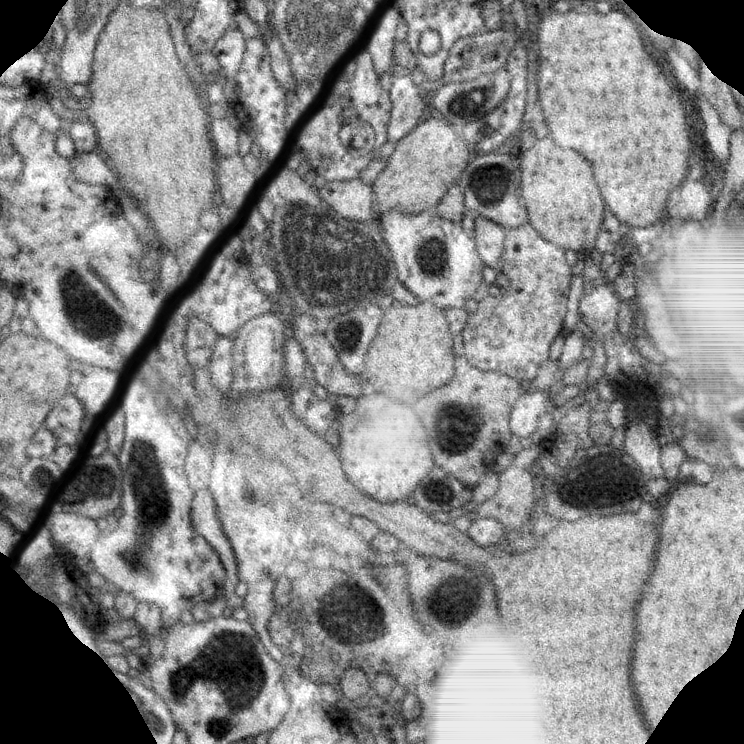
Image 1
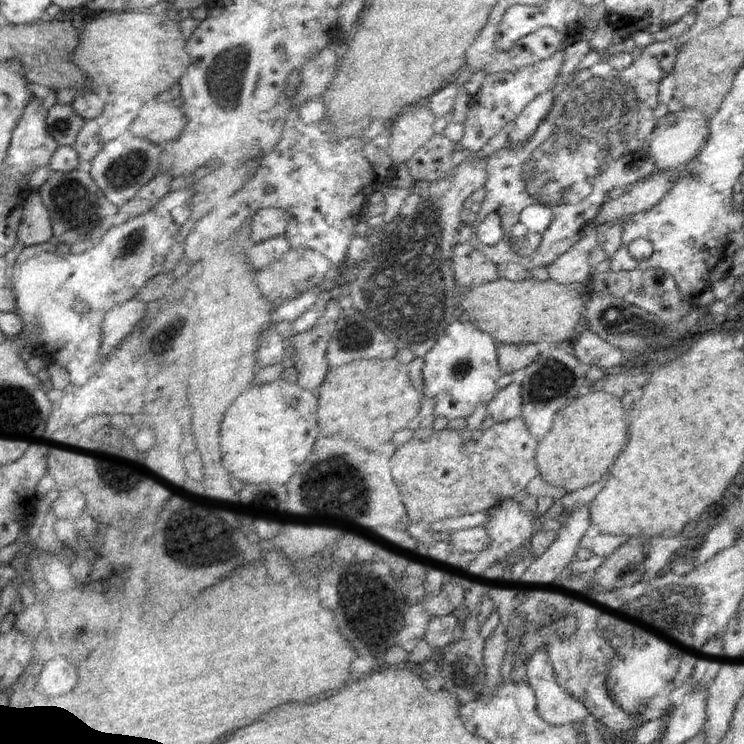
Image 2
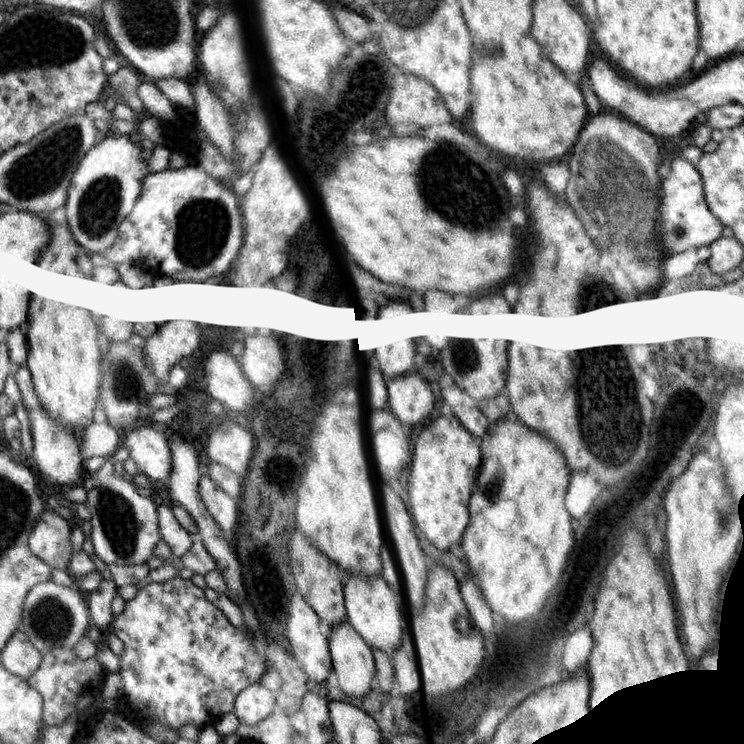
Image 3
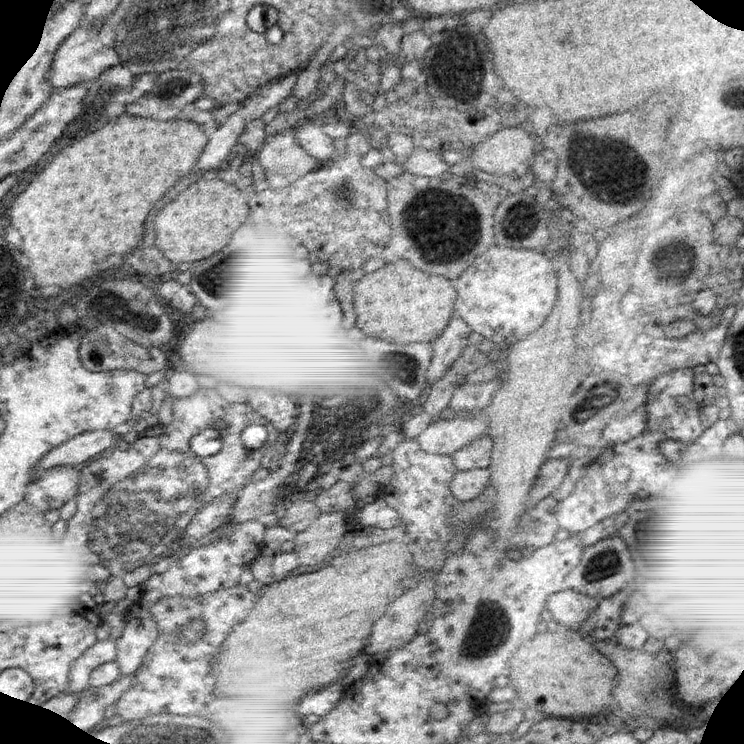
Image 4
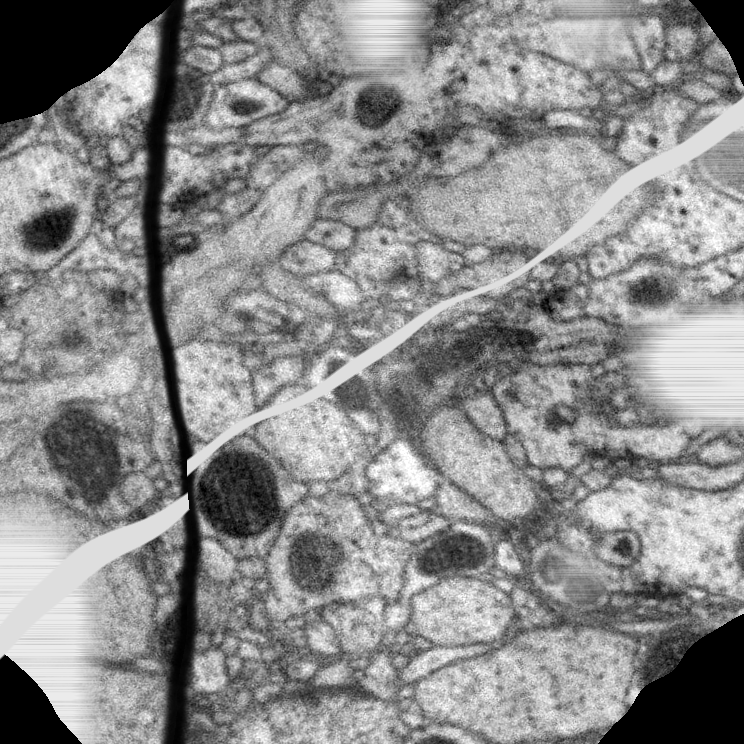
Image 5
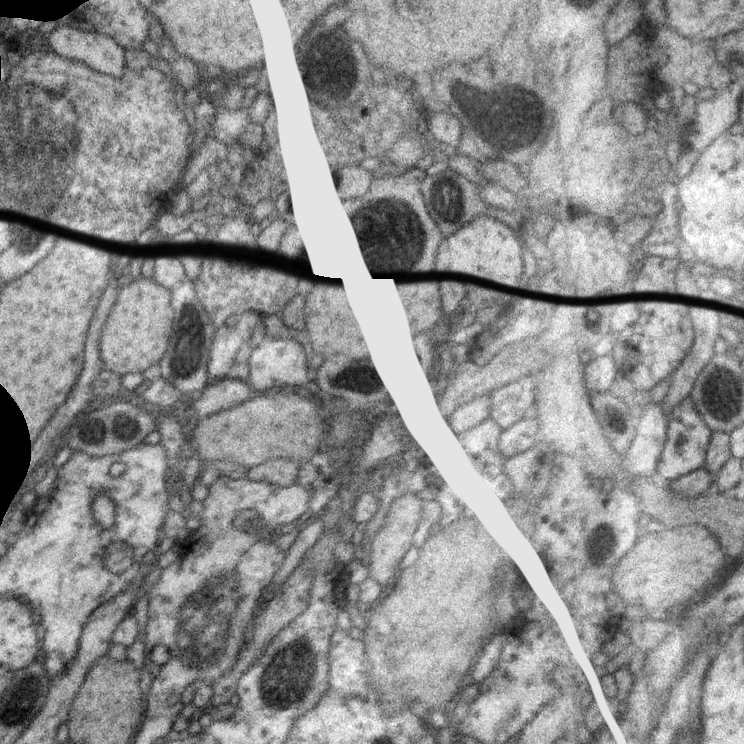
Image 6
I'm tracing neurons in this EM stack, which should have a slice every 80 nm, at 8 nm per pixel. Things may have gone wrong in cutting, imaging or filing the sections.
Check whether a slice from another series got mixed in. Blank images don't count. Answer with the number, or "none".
3

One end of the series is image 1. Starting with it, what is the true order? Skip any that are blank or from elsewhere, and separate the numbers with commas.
1, 2, 4, 5, 6

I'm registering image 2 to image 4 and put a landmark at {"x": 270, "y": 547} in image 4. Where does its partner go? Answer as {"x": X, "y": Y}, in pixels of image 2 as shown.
{"x": 455, "y": 123}

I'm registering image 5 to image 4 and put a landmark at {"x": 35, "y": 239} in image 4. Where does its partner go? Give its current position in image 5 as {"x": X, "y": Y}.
{"x": 620, "y": 678}

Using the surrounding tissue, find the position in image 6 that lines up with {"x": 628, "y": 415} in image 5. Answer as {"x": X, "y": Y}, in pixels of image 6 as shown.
{"x": 207, "y": 585}

